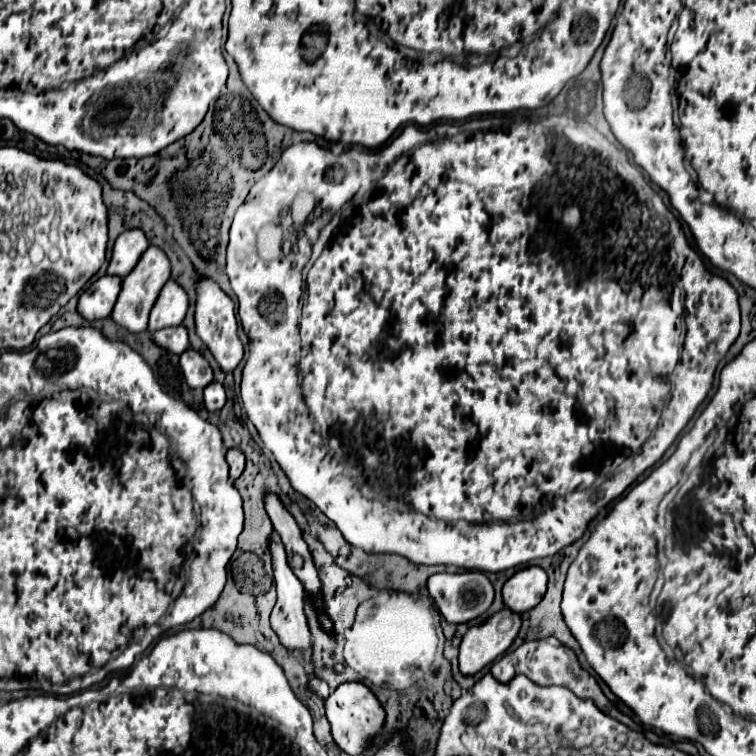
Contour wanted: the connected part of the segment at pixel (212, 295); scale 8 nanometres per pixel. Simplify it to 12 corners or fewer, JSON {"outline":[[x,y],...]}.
{"outline":[[212,281],[198,283],[196,333],[222,371],[244,349],[232,299]]}

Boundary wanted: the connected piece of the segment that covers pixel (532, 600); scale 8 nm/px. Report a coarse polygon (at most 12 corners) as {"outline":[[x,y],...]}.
{"outline":[[540,567],[514,573],[502,589],[504,607],[524,613],[546,593]]}

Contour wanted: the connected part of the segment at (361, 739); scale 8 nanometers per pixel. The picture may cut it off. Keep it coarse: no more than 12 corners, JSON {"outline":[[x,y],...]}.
{"outline":[[358,681],[326,699],[338,747],[364,755],[382,731],[386,711]]}

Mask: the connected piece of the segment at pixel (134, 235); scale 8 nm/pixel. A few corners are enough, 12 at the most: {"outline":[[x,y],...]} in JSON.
{"outline":[[126,229],[114,243],[108,273],[126,277],[148,237]]}

